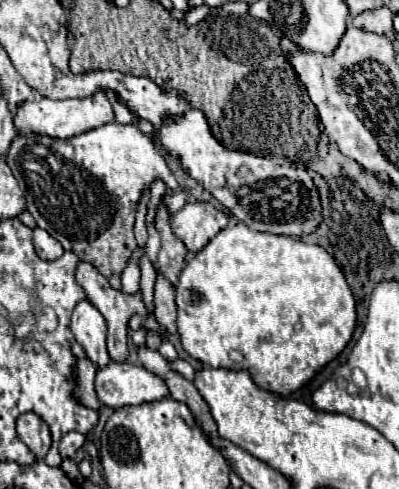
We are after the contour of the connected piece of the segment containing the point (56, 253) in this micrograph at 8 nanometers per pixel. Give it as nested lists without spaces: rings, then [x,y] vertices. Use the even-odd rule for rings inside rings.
[[[35,228],[33,230],[33,244],[35,244],[35,252],[41,260],[57,260],[63,254],[61,244],[57,244],[57,240],[53,240],[45,230]]]

